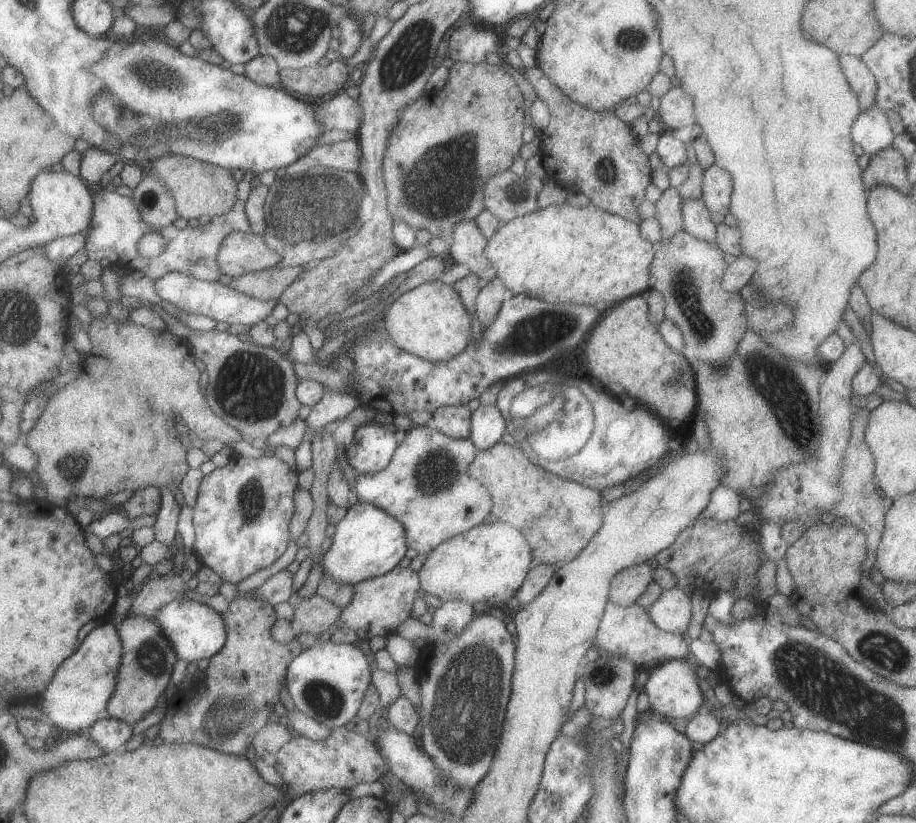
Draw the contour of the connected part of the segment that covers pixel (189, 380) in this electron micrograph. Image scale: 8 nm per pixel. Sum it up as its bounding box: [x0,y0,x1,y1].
[26,314,244,498]

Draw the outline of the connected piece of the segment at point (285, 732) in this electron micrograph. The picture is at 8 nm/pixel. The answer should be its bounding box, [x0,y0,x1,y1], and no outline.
[254,720,294,765]

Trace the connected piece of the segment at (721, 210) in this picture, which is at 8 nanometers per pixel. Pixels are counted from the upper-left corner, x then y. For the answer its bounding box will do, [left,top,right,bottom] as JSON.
[703,163,733,226]

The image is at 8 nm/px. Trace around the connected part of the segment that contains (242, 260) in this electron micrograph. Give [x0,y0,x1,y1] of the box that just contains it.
[219,231,283,278]

